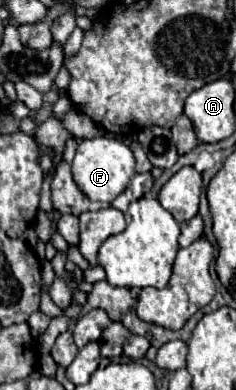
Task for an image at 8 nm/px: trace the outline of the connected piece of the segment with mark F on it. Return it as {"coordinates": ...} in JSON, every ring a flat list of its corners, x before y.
{"coordinates":[[96,136,90,140,80,140,76,156,72,160,72,176,76,186,90,198,100,202,112,202,134,176,134,154,120,140,108,136]]}

